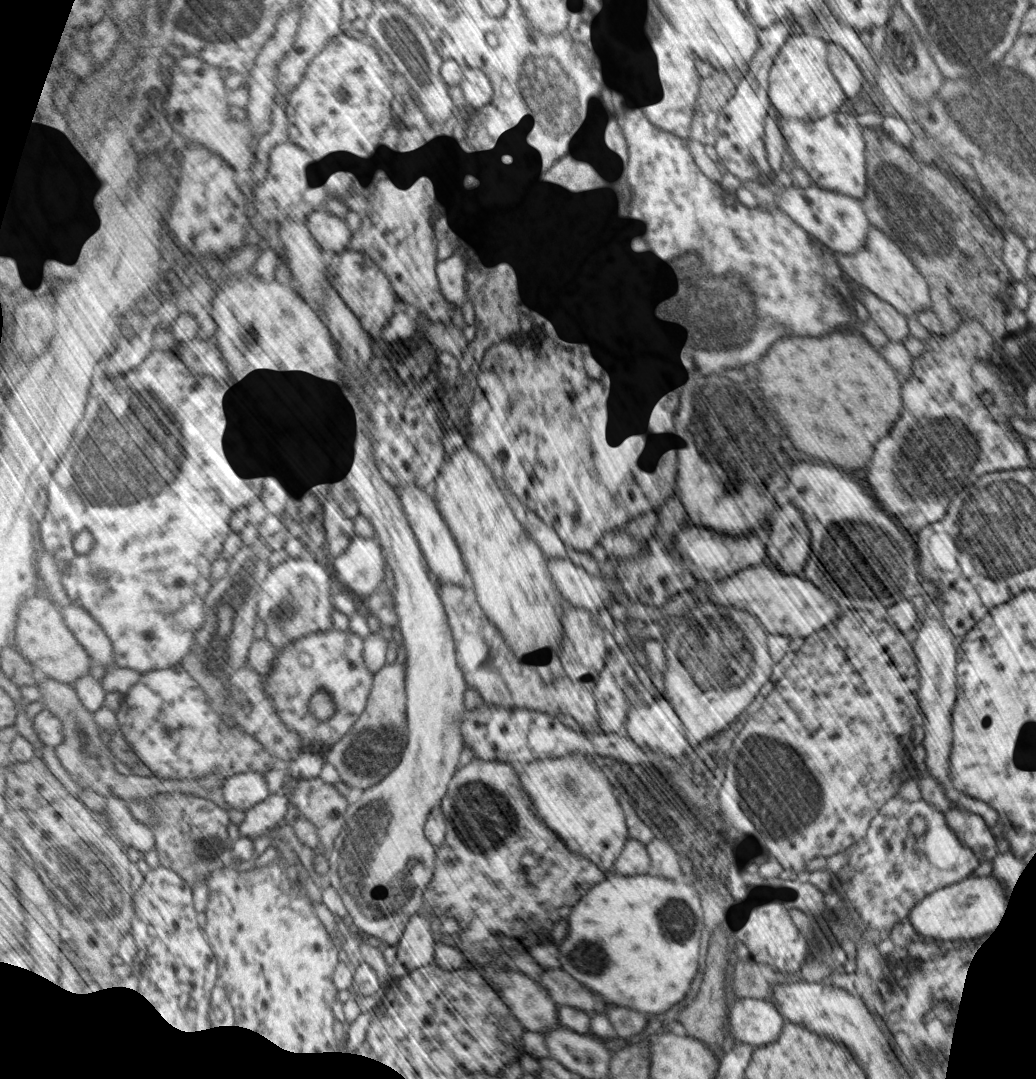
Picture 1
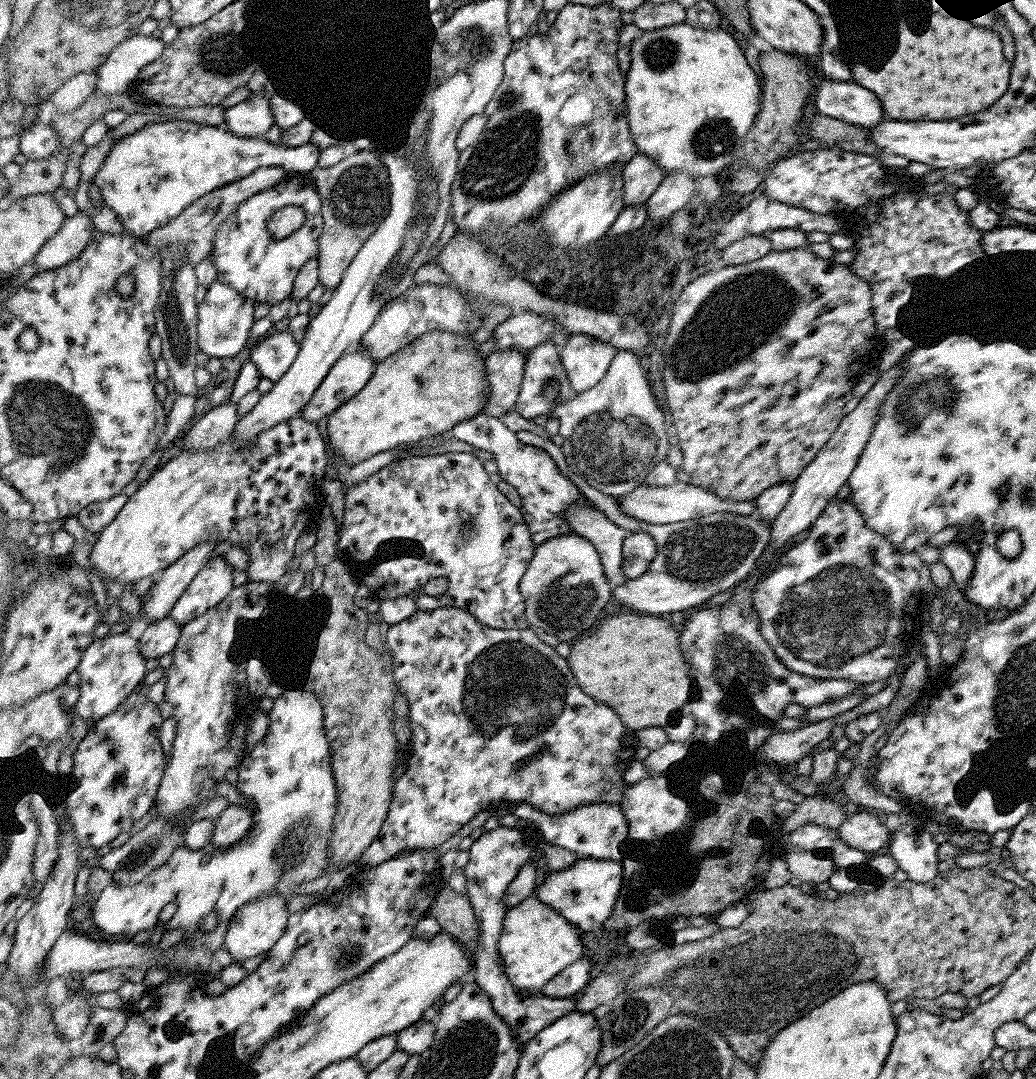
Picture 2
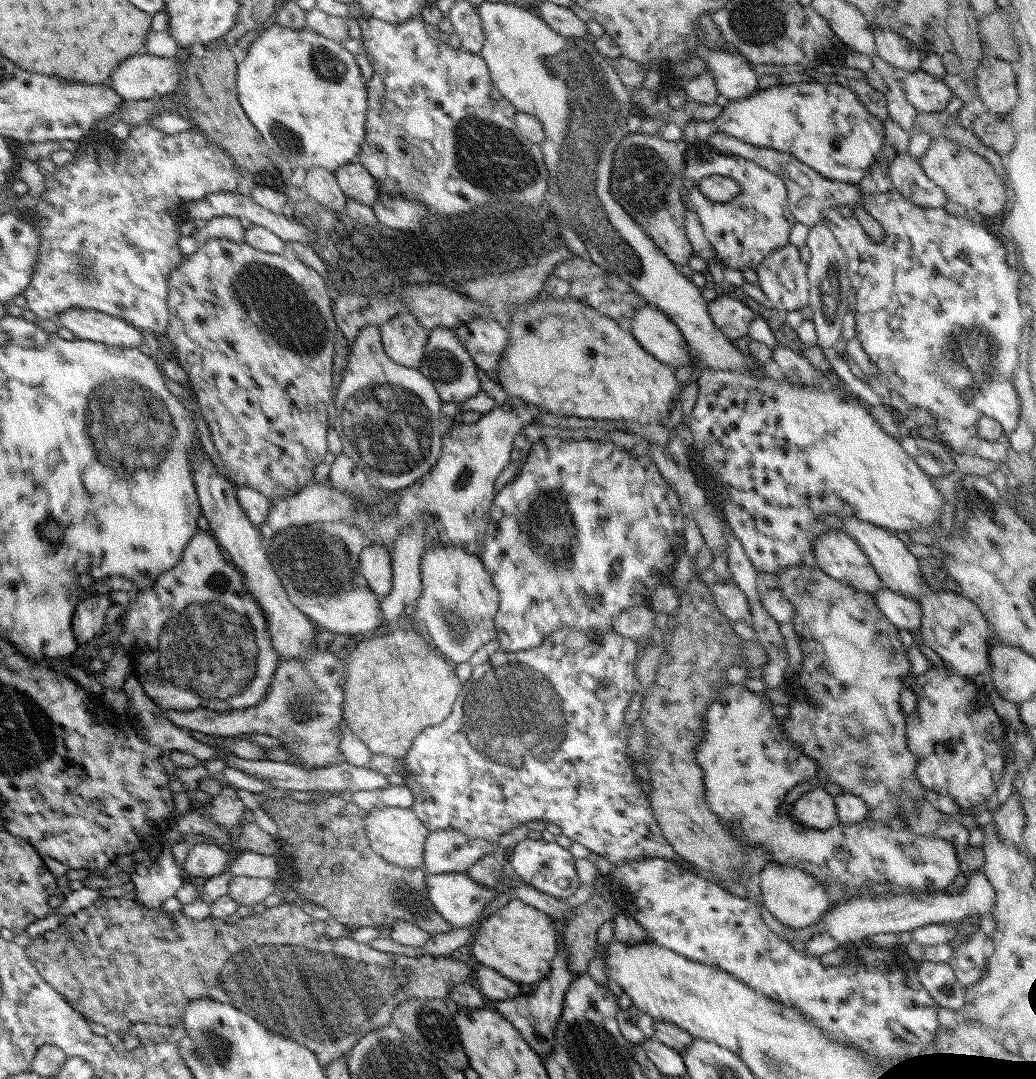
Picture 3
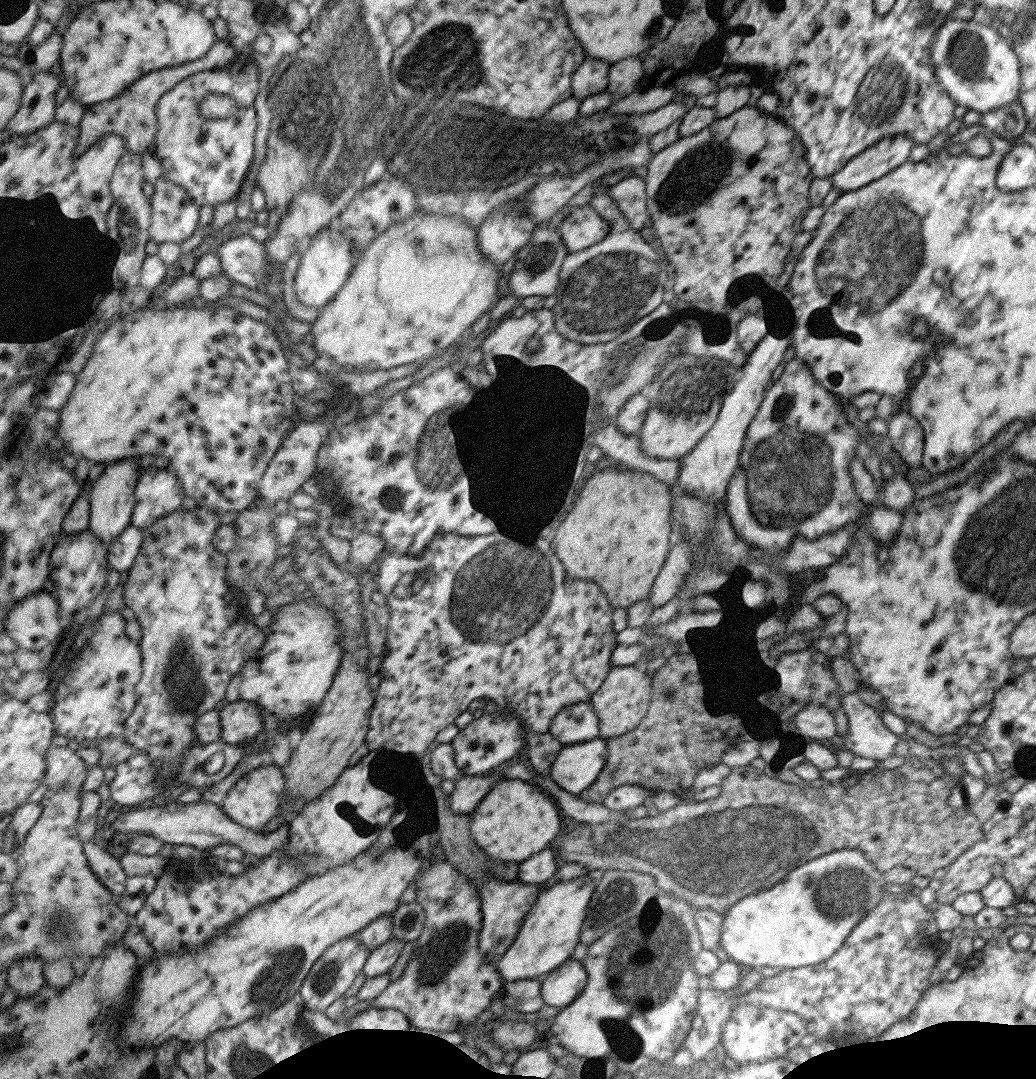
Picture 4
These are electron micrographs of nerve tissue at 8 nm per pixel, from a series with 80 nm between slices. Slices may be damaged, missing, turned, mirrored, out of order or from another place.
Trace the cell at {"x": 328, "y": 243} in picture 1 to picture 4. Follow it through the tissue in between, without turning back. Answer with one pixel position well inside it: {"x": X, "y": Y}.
{"x": 120, "y": 555}

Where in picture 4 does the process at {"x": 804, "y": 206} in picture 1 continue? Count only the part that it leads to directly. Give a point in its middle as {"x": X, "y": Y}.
{"x": 578, "y": 723}

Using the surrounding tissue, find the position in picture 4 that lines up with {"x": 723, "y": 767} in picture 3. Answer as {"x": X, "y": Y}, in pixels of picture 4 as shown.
{"x": 310, "y": 670}

